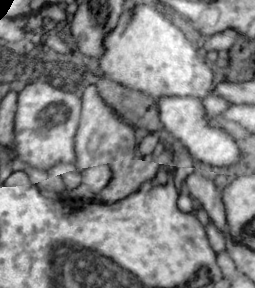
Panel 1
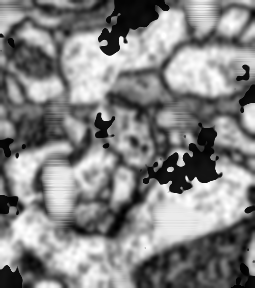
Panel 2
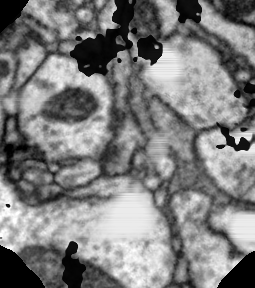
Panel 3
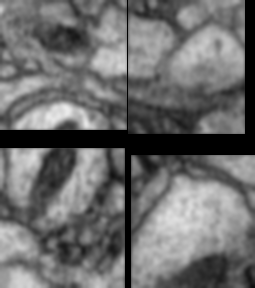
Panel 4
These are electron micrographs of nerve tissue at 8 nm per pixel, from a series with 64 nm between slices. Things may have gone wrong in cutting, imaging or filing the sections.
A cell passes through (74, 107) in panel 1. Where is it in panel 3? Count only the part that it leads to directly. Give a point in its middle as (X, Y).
(67, 108)

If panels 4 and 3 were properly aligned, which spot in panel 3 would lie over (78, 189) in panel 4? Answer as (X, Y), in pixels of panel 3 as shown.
(65, 141)

